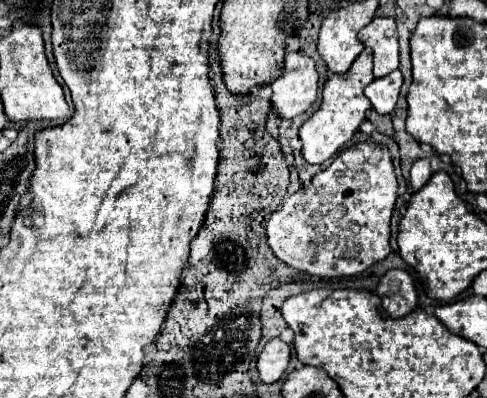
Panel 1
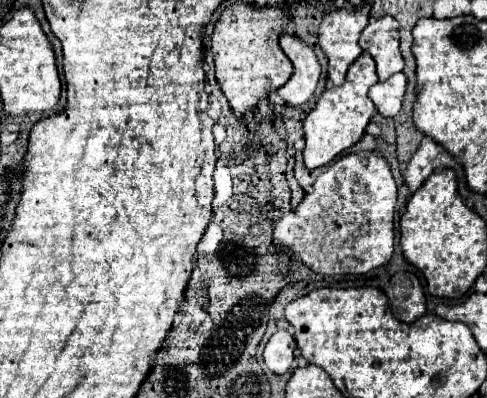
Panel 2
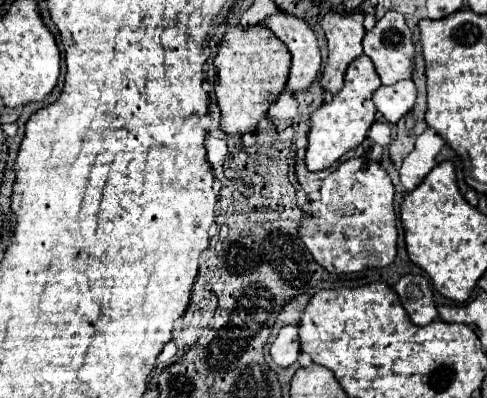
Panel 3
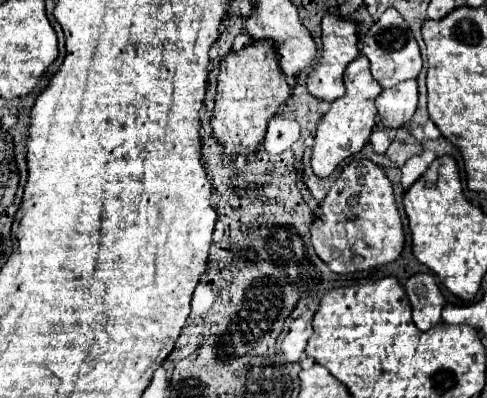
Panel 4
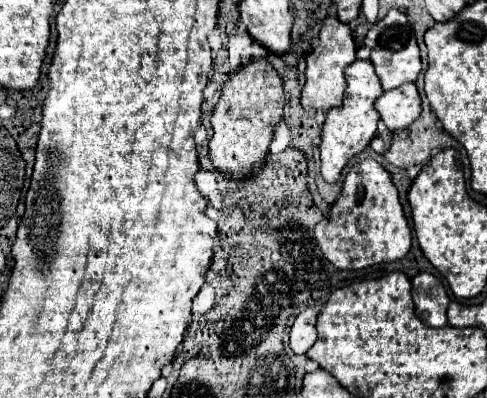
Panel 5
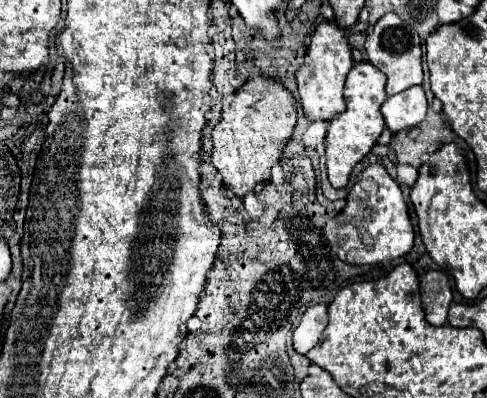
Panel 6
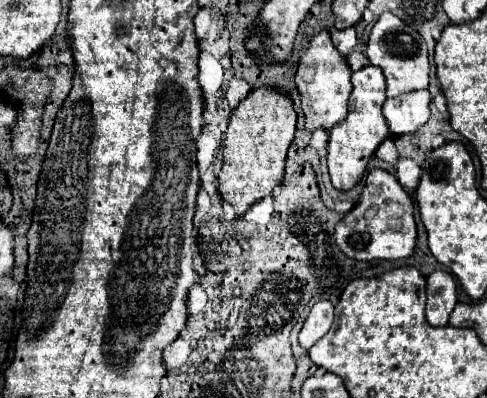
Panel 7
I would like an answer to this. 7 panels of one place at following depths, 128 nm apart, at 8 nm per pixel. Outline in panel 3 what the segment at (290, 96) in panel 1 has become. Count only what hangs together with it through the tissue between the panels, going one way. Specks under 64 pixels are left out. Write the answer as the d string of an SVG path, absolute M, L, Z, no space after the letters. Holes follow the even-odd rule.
M284 12L268 16L264 24L276 34L276 38L286 44L292 54L290 80L286 84L286 90L292 94L308 90L320 70L320 50L314 32L304 20Z

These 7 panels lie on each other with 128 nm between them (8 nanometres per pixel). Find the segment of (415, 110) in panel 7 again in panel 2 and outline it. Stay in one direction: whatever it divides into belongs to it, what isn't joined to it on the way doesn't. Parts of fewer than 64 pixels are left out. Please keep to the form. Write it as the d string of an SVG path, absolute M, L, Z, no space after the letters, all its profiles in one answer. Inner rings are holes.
M400 72L396 76L390 76L384 82L378 82L370 88L370 98L376 106L376 110L386 116L386 118L394 118L400 112L402 106L402 98L406 92L406 76Z

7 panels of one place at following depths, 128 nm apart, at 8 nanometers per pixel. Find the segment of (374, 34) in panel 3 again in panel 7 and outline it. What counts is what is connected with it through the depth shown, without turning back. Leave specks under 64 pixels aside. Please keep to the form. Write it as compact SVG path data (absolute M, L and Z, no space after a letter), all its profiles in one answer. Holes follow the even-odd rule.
M384 12L378 18L378 22L374 24L374 28L370 30L366 56L368 56L370 64L382 68L382 72L386 76L386 94L390 98L400 96L404 92L412 92L412 90L420 90L420 88L428 86L430 64L428 64L426 42L424 42L424 38L414 28L404 24L392 12Z

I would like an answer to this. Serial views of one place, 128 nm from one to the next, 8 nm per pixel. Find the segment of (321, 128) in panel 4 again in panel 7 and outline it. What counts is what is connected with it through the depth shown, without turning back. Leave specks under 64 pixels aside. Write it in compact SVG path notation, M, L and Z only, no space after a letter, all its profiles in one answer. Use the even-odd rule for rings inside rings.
M370 64L352 72L352 86L354 90L350 94L348 116L346 120L342 120L342 124L336 124L330 130L328 140L328 170L332 184L338 190L350 190L356 186L376 148L390 136L390 128L382 116L382 104L386 100L386 80L380 68Z

